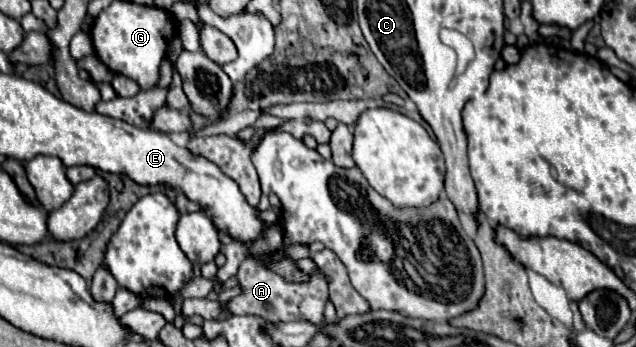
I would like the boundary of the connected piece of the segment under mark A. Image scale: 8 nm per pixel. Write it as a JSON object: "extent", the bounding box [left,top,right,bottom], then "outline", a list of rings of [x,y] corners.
{"extent":[182,246,328,322],"outline":[[[290,246],[288,256],[294,256],[304,272],[310,274],[310,282],[306,284],[288,284],[284,282],[278,274],[272,270],[264,268],[252,258],[246,258],[236,272],[236,282],[240,286],[240,294],[226,300],[226,302],[214,302],[210,298],[186,298],[182,304],[182,312],[186,316],[200,314],[202,318],[218,318],[222,314],[256,314],[266,320],[278,320],[278,322],[290,322],[290,320],[310,320],[310,322],[320,322],[324,304],[328,302],[328,284],[324,280],[324,274],[318,270],[318,266],[312,262],[308,256],[308,246]]]}

